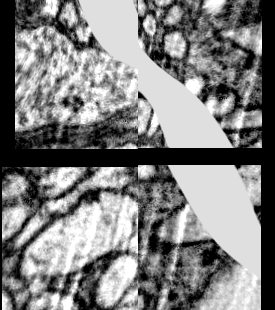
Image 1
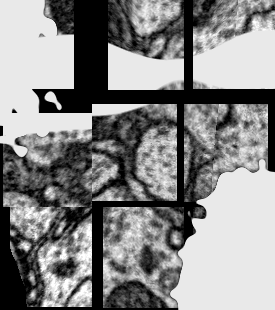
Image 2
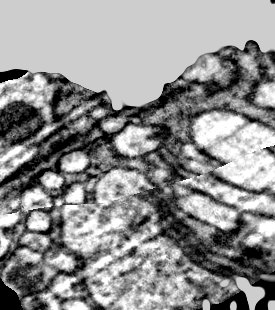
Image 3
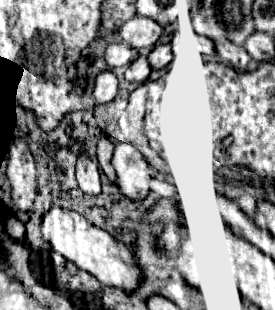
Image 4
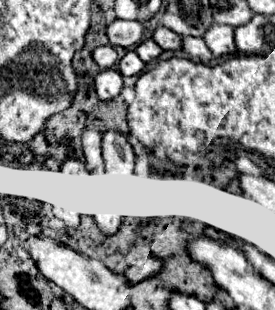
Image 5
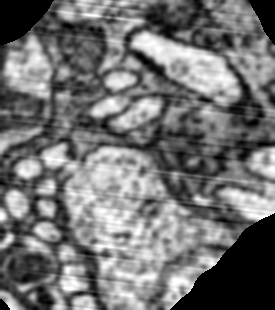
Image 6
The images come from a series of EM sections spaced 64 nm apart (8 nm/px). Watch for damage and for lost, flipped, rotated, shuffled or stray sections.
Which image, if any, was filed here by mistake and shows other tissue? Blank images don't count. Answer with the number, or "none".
2

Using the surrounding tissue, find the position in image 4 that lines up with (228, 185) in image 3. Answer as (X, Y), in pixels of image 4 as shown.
(260, 244)

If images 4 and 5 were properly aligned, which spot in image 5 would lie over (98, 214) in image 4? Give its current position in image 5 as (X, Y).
(75, 236)

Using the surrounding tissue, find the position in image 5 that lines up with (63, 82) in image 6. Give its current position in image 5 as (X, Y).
(50, 144)

